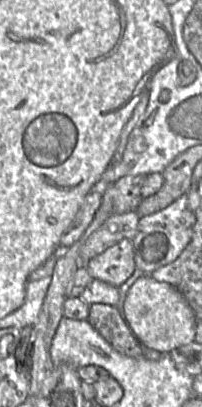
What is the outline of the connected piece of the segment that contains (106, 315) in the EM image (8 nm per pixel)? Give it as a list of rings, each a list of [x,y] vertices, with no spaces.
[[[89,305],[87,321],[119,353],[132,358],[143,358],[140,342],[116,306]]]

